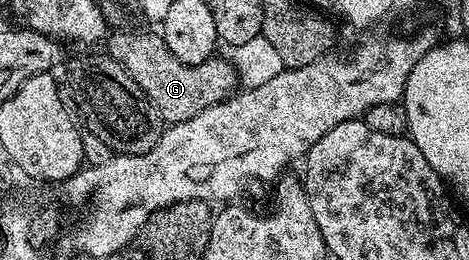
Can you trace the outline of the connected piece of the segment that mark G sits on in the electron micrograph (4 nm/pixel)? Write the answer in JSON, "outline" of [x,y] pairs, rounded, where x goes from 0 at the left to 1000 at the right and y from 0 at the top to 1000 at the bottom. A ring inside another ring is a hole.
{"outline":[[[245,115],[226,142],[226,212],[237,215],[301,331],[313,385],[337,423],[358,481],[394,469],[412,438],[429,438],[446,408],[471,396],[501,365],[514,296],[482,223],[452,223],[426,246],[397,246],[360,192],[345,135],[330,123],[279,123]]]}

